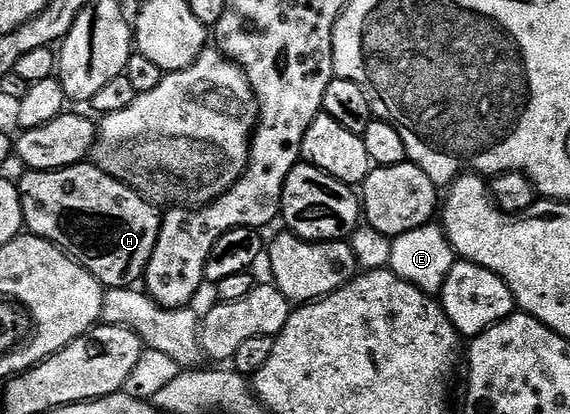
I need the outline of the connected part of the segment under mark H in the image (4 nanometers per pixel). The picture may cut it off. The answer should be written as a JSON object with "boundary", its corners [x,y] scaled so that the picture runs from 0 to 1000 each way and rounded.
{"boundary":[[[161,391],[128,396],[118,406],[100,406],[96,415],[46,411],[39,432],[30,442],[30,449],[32,466],[39,473],[39,529],[44,548],[51,553],[58,568],[67,570],[70,577],[81,577],[84,585],[96,589],[98,597],[109,601],[118,616],[128,621],[130,628],[137,630],[137,635],[149,645],[153,655],[161,659],[184,698],[225,696],[240,688],[244,679],[254,669],[256,645],[267,623],[267,604],[274,594],[277,560],[284,551],[284,522],[281,519],[279,505],[265,493],[261,483],[254,483],[237,454],[226,454],[218,440],[211,440],[204,430],[182,420]]]}

